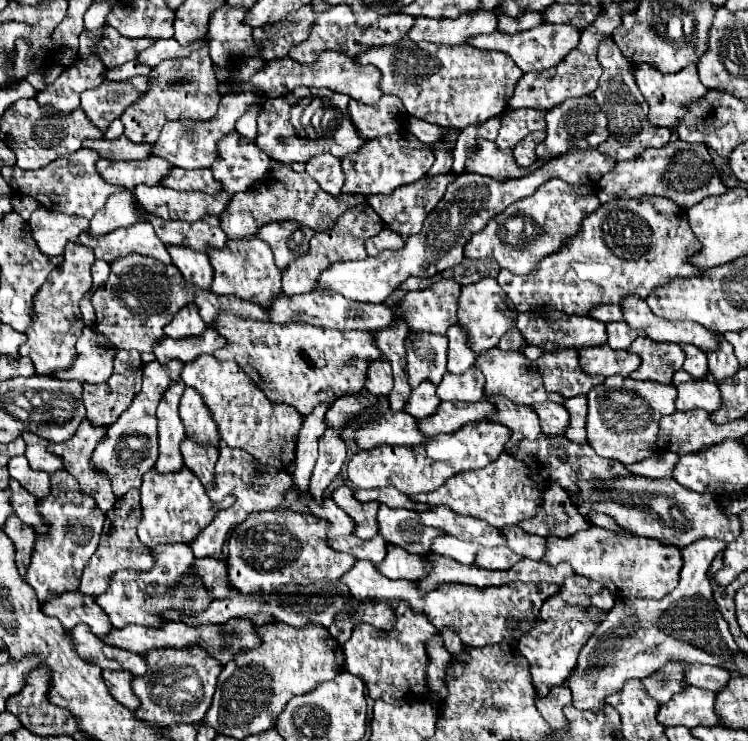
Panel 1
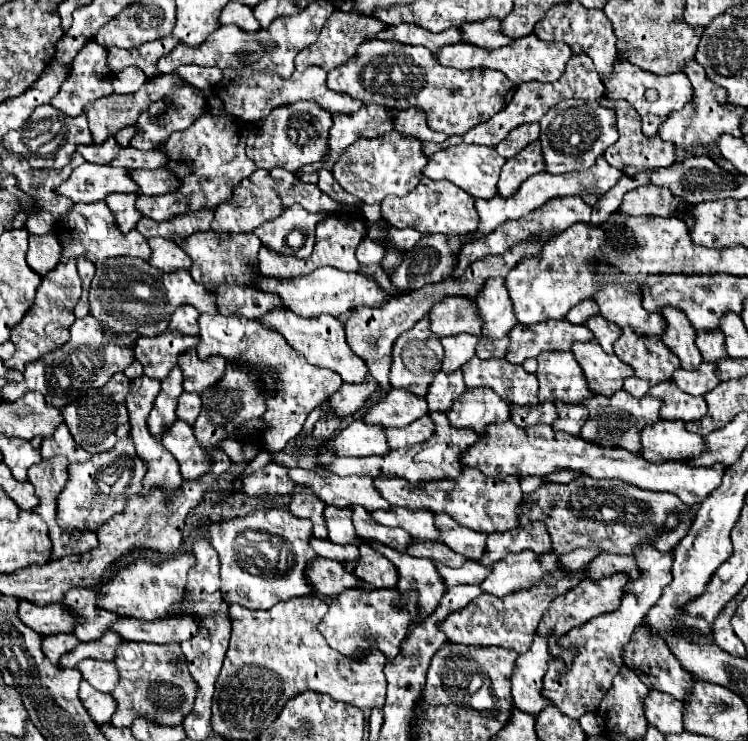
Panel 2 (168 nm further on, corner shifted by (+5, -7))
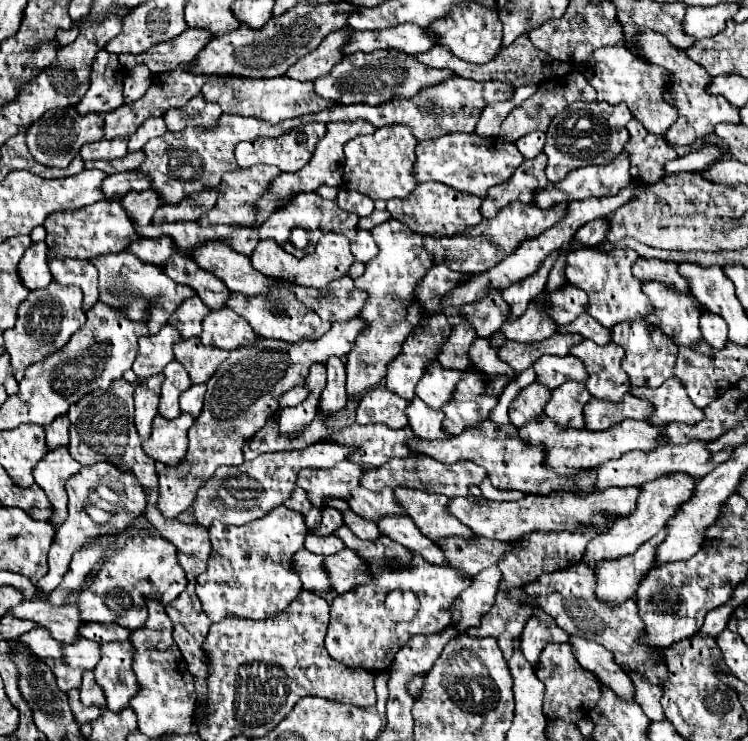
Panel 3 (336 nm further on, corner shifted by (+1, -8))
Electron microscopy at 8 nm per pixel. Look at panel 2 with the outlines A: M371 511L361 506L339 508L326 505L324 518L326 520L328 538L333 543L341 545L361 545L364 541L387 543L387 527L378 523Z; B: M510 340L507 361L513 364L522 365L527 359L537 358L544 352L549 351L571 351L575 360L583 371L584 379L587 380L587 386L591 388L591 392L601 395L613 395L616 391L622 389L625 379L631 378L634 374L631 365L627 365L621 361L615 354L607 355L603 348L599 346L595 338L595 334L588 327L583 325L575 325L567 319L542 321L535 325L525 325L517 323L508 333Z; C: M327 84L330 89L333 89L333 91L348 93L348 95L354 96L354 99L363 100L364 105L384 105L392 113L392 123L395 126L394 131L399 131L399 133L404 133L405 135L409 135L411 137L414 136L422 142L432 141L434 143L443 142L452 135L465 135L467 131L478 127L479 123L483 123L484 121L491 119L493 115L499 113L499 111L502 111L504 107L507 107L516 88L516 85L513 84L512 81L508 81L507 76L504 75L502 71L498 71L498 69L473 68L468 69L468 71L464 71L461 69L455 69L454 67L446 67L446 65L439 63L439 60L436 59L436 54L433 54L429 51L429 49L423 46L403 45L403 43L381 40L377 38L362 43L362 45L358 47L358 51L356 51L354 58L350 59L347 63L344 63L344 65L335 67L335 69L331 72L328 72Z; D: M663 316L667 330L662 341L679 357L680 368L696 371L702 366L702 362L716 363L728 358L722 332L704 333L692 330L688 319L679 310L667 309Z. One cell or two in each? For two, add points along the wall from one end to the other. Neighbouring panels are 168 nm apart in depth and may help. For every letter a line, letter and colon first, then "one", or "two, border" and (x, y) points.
A: two, border (350, 507), (352, 511), (351, 522), (354, 530), (364, 540)
B: two, border (595, 340), (576, 341), (571, 345), (571, 350)
C: two, border (391, 111), (410, 107), (420, 109), (426, 124), (447, 137)
D: two, border (696, 332), (694, 342), (703, 361)

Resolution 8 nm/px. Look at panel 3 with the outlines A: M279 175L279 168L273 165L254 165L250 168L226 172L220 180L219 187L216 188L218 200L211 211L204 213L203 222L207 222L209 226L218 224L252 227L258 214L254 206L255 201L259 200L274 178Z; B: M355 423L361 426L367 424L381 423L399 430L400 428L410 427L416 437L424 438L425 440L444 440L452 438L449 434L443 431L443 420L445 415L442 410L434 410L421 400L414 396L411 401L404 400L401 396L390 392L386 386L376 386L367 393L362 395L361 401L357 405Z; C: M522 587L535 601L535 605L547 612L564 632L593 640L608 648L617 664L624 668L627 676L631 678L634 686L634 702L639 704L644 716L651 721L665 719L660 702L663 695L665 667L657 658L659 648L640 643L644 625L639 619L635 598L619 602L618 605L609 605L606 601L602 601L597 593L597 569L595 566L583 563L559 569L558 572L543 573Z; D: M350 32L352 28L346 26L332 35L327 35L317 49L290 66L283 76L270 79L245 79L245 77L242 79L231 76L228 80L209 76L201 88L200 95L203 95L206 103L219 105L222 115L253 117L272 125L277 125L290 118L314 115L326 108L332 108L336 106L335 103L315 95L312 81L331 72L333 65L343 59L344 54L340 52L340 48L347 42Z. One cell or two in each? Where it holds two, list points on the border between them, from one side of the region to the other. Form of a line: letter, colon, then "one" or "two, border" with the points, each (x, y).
A: one
B: two, border (409, 401), (404, 408), (408, 426)
C: two, border (625, 670), (627, 668), (636, 670), (650, 681), (661, 685)
D: two, border (284, 75), (292, 79), (311, 81)

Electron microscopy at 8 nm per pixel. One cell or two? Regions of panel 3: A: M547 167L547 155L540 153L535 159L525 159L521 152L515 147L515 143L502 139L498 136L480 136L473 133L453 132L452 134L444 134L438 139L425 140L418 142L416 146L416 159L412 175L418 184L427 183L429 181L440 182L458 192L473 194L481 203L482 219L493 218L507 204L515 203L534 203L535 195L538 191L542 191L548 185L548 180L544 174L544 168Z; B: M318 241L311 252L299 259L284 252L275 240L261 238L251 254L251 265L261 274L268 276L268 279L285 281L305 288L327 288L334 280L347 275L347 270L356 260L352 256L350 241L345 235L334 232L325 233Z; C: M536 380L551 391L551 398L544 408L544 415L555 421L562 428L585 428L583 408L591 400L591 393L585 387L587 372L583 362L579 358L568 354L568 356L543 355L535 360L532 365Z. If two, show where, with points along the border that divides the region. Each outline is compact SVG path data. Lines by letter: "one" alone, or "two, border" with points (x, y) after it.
A: two, border (525, 160), (514, 170), (508, 179), (492, 186), (483, 199)
B: one
C: two, border (583, 383), (569, 380), (560, 383), (551, 391)

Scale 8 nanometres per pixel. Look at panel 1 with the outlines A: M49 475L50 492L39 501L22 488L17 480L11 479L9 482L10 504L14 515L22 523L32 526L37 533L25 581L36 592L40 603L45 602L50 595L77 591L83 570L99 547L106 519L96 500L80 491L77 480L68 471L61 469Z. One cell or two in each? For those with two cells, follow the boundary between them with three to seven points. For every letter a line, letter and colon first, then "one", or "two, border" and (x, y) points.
A: two, border (38, 501), (36, 503), (36, 511), (46, 530), (43, 533), (37, 533)

